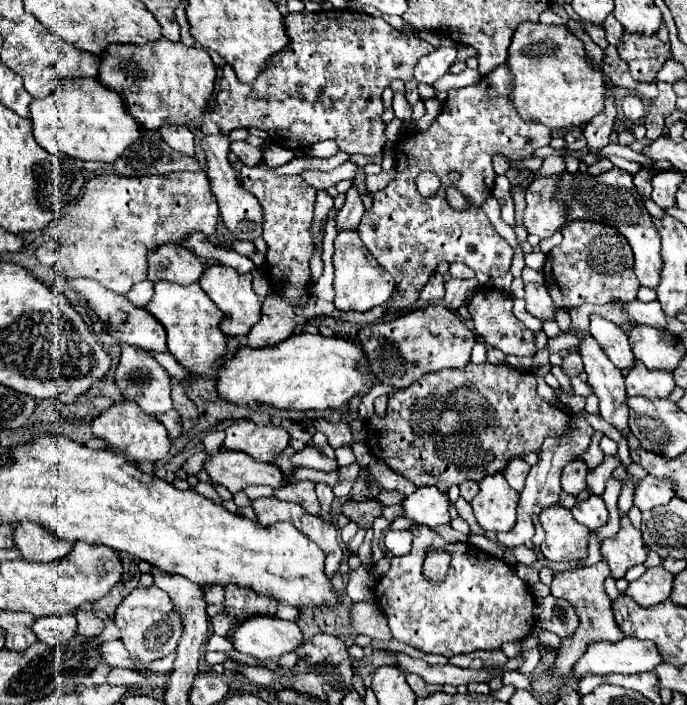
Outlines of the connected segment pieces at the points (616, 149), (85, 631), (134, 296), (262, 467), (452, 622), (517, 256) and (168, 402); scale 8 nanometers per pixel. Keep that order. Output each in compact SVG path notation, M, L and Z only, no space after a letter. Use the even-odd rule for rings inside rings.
M618 143L608 144L604 149L598 151L598 153L600 153L601 158L605 158L609 155L615 155L637 162L647 168L653 168L654 166L654 161L652 159L646 157L641 152L633 151L628 146L621 146Z
M76 611L76 619L78 619L78 633L80 635L100 639L100 635L104 631L104 621L98 619L94 611Z
M142 281L132 287L132 291L126 295L136 307L146 307L152 301L154 295L154 283L152 281Z
M224 447L208 453L204 469L214 485L224 485L230 493L238 493L248 485L280 487L284 477L276 465L256 461L244 451L228 451Z
M414 527L414 543L408 555L392 557L390 571L380 577L374 597L386 613L394 639L424 653L462 655L478 649L500 649L506 641L520 641L534 625L534 595L516 571L502 559L494 559L470 543L446 543L452 557L444 583L424 579L422 563L426 549L426 529Z
M514 247L514 259L512 259L512 275L514 277L520 277L520 273L522 273L522 269L526 267L526 263L524 263L524 253L522 253L522 249L520 247Z
M124 345L122 355L120 355L120 365L116 369L116 385L120 387L122 395L126 399L132 399L140 405L140 409L148 415L160 415L164 411L172 409L172 399L170 399L170 377L164 371L164 367L146 351L138 347Z

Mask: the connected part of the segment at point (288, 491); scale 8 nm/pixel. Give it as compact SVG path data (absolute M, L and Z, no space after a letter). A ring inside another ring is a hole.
M298 481L292 485L280 487L276 491L276 497L282 501L298 501L298 505L302 505L312 515L320 515L320 511L322 511L312 481Z

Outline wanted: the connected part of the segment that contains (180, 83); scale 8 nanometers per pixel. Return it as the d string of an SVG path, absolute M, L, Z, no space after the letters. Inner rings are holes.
M160 39L148 45L110 45L102 55L98 81L124 95L128 113L146 131L158 131L162 125L190 125L200 117L214 91L216 67L206 51L184 47ZM168 121L168 123L166 123Z

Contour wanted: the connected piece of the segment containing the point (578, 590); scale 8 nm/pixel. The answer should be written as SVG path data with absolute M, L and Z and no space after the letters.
M602 561L596 563L596 565L590 565L590 567L580 567L580 569L572 569L572 571L564 571L564 573L556 573L554 575L554 581L550 585L550 593L570 601L576 607L576 613L580 617L578 631L572 637L562 639L562 645L560 645L560 651L558 651L556 669L564 677L572 671L576 659L580 659L580 655L586 651L588 643L596 643L596 641L616 643L616 641L624 639L624 633L620 631L620 627L614 621L612 601L604 593L604 579L606 577L608 577L608 565L602 563Z

